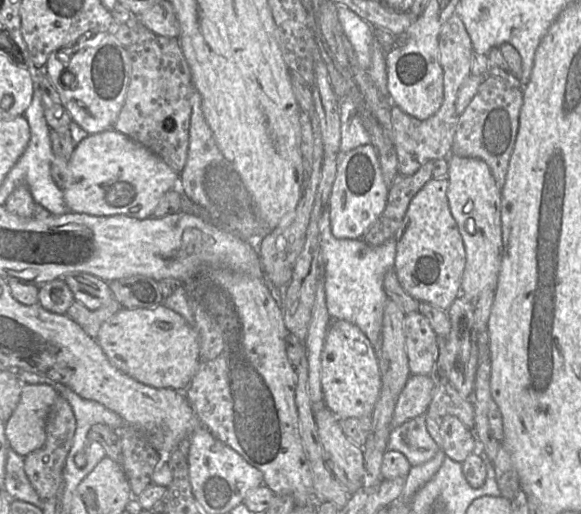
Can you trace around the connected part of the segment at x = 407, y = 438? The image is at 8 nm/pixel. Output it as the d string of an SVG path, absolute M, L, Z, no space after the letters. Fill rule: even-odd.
M420 415L392 429L387 449L402 453L411 466L417 466L432 459L440 447L426 428L425 416Z

